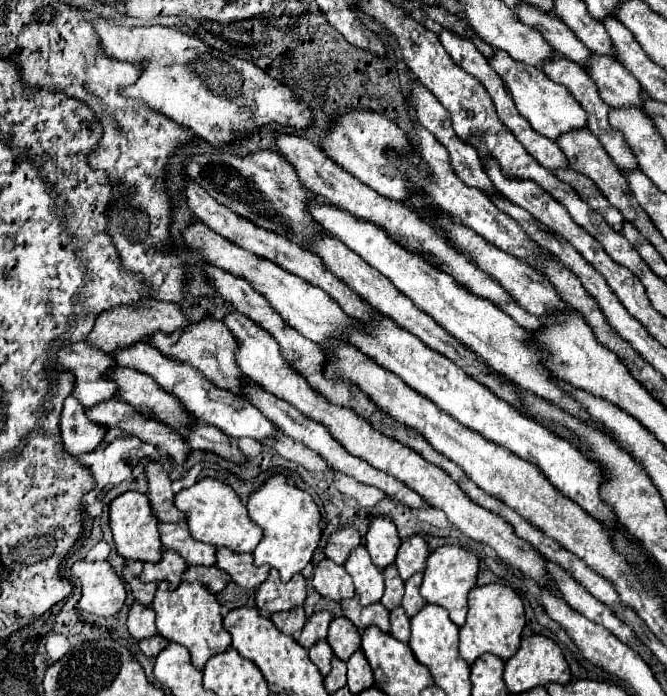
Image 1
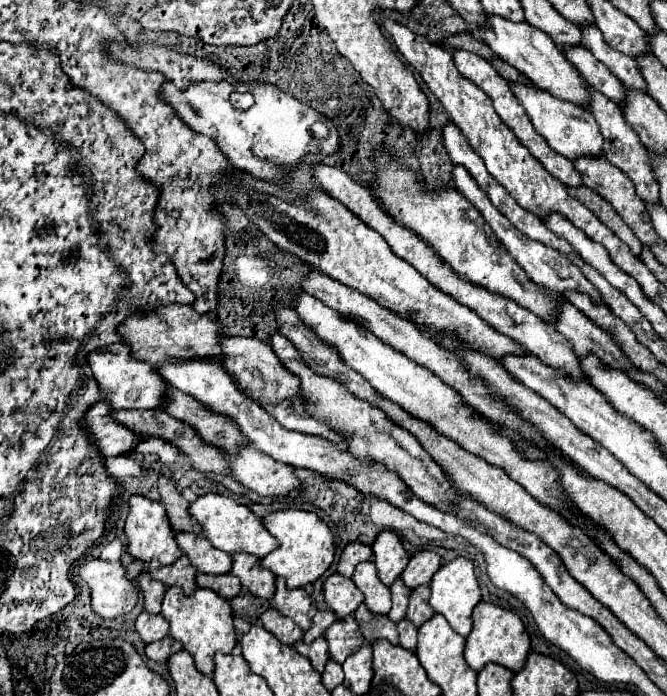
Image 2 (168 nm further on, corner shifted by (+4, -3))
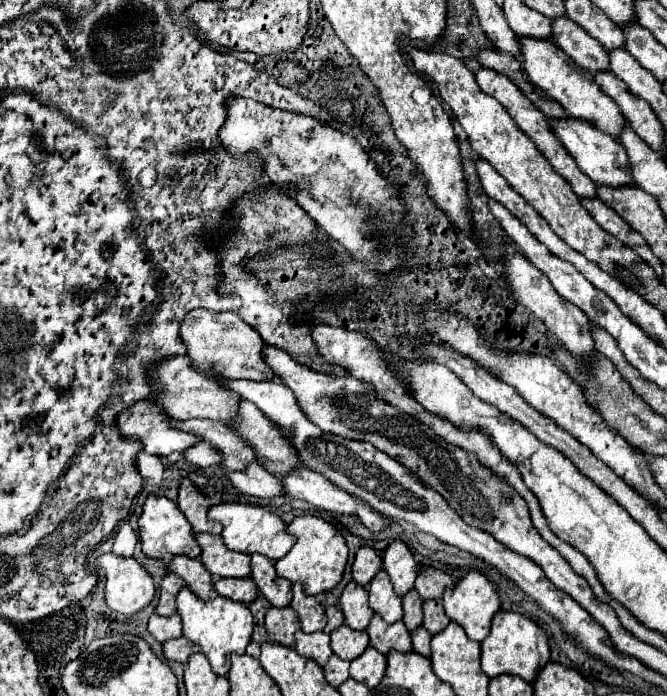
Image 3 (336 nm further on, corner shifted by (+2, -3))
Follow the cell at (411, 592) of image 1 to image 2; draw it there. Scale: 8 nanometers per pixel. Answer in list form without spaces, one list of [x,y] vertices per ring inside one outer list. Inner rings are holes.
[[[419,585],[417,589],[411,591],[409,597],[409,607],[407,607],[407,619],[415,625],[421,627],[427,619],[433,617],[433,609],[429,607],[429,587],[427,585]]]

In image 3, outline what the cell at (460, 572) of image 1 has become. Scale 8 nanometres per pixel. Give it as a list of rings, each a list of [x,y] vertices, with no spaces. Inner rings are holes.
[[[471,571],[455,589],[447,589],[443,607],[445,613],[467,631],[469,639],[481,643],[489,635],[493,615],[501,609],[501,599],[485,575]]]

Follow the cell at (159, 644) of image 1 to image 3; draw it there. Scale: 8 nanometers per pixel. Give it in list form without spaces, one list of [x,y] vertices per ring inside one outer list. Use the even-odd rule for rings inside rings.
[[[179,637],[179,639],[171,639],[167,643],[163,643],[163,653],[169,661],[179,661],[179,663],[187,663],[191,653],[195,653],[197,647],[185,639],[185,637]]]

